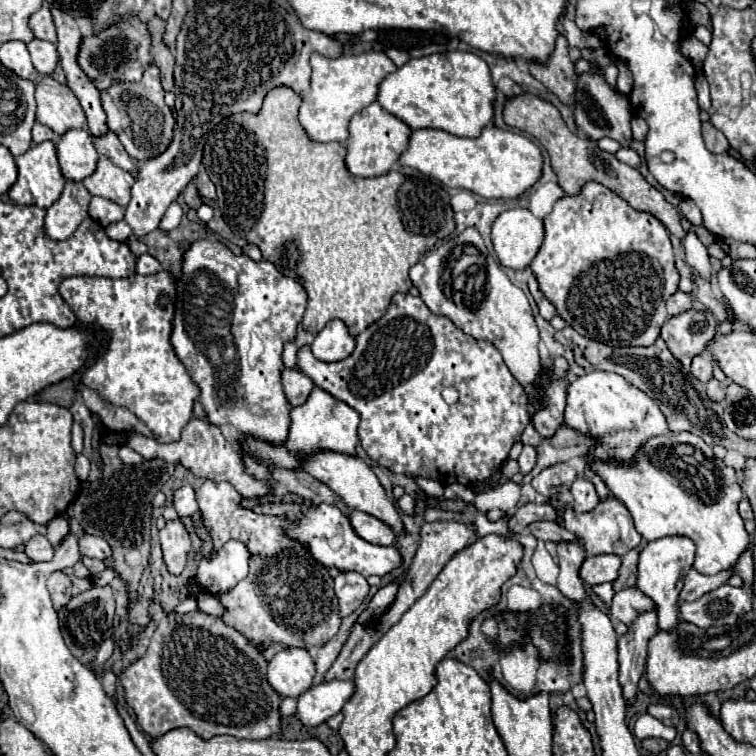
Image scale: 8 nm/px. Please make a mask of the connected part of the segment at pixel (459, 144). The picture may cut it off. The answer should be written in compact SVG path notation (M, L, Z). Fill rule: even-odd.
M492 123L478 137L456 137L440 129L416 129L410 133L408 149L398 163L418 169L448 187L462 187L486 199L516 199L538 181L542 171L540 149L528 137L498 129Z

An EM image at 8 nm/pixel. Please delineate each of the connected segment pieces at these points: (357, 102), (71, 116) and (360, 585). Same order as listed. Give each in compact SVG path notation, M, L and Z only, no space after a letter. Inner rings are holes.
M376 51L344 53L334 59L312 53L310 67L312 67L310 89L302 95L298 119L306 135L312 141L320 141L320 143L328 143L328 141L346 143L350 115L374 103L378 95L378 83L386 75L396 71L396 65L384 53L376 53Z
M44 77L36 85L36 121L50 127L56 135L64 135L68 129L82 129L86 125L86 115L70 91L70 87Z
M356 571L340 573L334 579L334 589L336 589L338 601L340 601L340 615L342 617L352 615L370 593L370 585L368 585L366 577Z

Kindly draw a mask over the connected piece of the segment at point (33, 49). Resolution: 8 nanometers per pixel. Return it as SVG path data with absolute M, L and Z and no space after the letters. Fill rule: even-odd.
M32 39L30 43L26 43L28 51L30 51L30 57L32 57L32 63L34 63L34 69L38 73L44 73L44 75L50 75L58 63L58 51L56 51L56 45L54 43L48 43L48 41L42 41L42 39Z

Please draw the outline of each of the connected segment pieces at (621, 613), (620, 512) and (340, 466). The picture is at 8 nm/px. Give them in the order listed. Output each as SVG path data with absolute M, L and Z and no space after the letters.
M628 587L626 591L618 591L614 595L612 607L610 607L610 615L630 627L640 613L656 611L656 609L658 607L656 607L656 603L650 597L642 595L636 587Z
M606 499L606 501L600 501L592 511L588 513L574 513L574 509L566 509L562 513L562 519L564 519L564 527L568 531L572 531L578 541L582 543L586 555L600 555L600 553L614 553L614 555L626 555L626 551L630 549L636 549L640 543L642 543L642 537L640 533L636 531L634 527L634 521L632 521L632 515L630 511L622 505L622 501L618 499Z
M314 453L310 457L304 459L304 471L308 471L310 475L314 475L318 481L326 483L336 495L340 495L340 499L350 507L350 509L358 509L364 513L370 513L378 519L382 519L386 525L392 527L394 533L400 533L404 529L402 519L396 511L396 507L390 503L390 499L386 497L386 491L382 489L378 477L374 475L374 471L356 455L342 455L342 453Z

